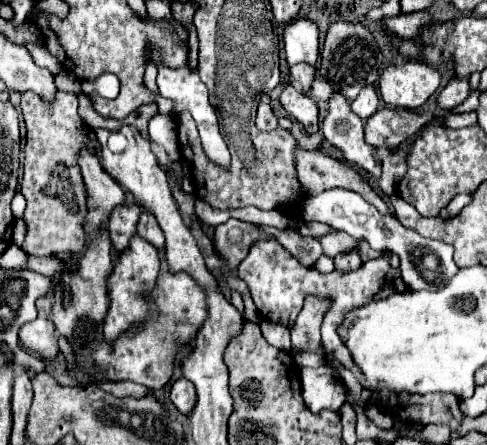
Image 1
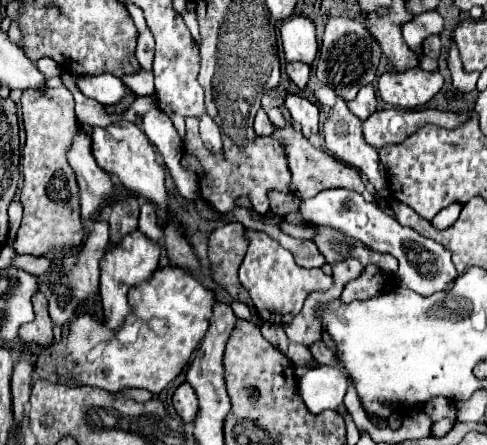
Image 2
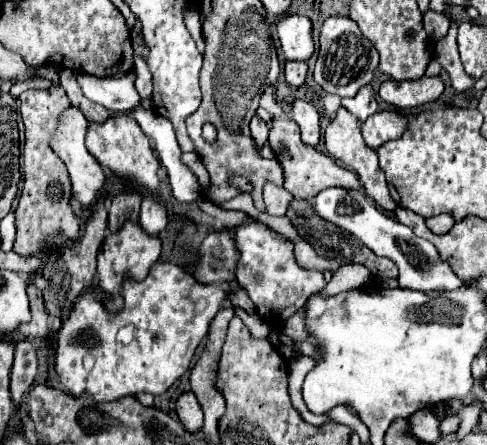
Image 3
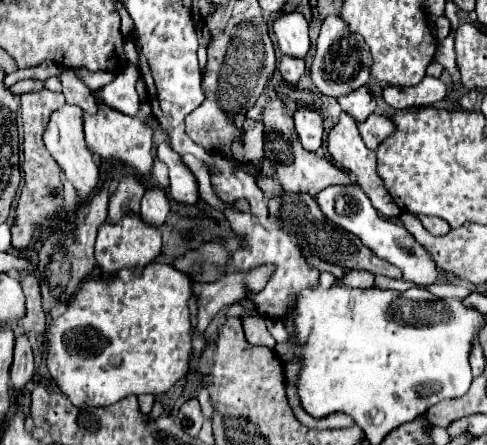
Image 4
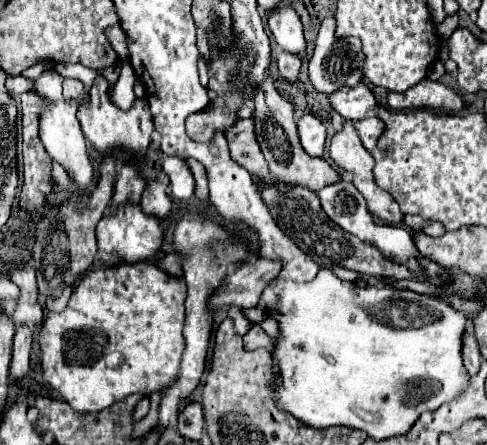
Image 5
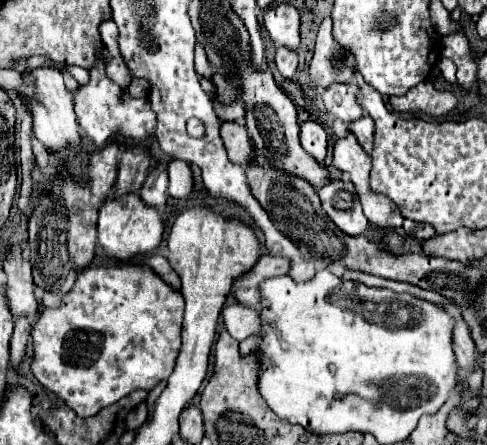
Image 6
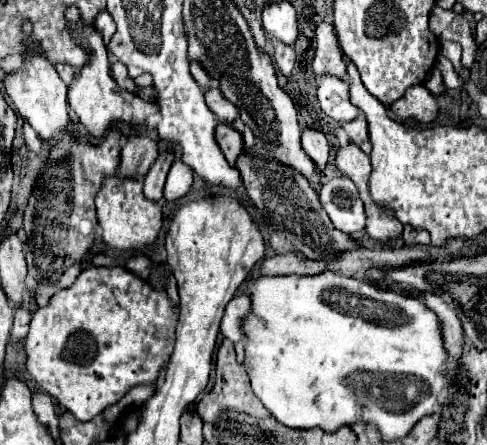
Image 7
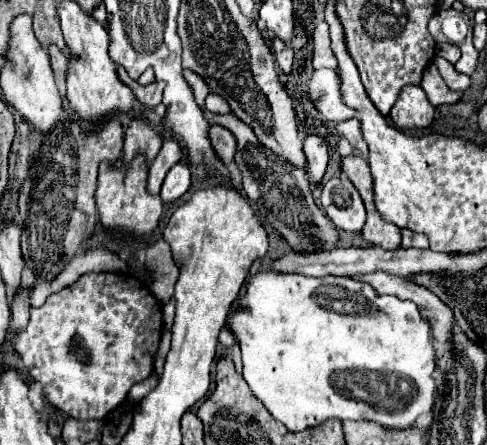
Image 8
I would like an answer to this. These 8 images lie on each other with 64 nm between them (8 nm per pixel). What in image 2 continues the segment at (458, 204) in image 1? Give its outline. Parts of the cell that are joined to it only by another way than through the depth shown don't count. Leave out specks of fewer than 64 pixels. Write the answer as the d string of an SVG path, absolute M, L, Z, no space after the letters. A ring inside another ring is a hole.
M452 204L452 208L444 208L444 212L434 216L432 226L438 228L438 230L446 230L446 228L450 228L456 222L458 214L460 214L460 208L456 208L456 204Z

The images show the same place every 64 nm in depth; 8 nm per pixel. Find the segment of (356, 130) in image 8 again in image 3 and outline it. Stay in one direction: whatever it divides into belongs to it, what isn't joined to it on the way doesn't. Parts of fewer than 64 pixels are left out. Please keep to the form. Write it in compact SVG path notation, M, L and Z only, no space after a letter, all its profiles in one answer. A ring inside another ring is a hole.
M376 112L372 114L366 122L362 122L362 136L364 142L376 150L380 144L388 142L388 140L396 140L404 134L408 118L398 114L398 112Z

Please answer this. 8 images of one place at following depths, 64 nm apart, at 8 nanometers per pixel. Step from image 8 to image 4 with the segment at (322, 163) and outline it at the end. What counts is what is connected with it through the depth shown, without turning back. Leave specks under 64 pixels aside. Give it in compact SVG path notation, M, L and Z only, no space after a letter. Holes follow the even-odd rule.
M298 108L294 114L294 122L296 122L296 132L300 136L302 146L308 152L316 152L322 146L322 138L324 138L322 118L308 108Z

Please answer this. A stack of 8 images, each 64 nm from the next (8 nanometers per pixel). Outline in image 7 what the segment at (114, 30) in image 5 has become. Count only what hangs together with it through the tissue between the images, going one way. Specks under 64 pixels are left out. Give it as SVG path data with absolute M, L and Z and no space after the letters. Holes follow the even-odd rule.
M105 10L101 12L95 20L96 29L102 34L106 47L116 31L116 25L110 14Z

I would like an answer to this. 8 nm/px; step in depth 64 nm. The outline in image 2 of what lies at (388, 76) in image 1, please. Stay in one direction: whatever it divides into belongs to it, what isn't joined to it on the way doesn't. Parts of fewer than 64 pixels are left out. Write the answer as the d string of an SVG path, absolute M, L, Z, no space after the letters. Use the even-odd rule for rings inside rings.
M416 68L404 74L382 74L378 82L378 92L386 104L412 110L432 100L442 90L442 84L444 78L440 72L424 72L422 68Z

